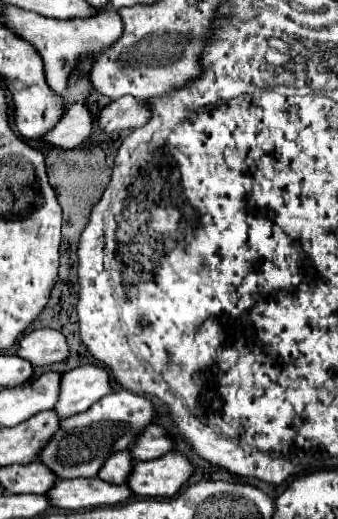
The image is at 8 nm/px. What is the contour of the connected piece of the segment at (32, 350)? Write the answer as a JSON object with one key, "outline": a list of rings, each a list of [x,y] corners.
{"outline":[[[36,329],[20,339],[18,355],[26,357],[36,367],[46,367],[52,363],[66,361],[70,357],[70,347],[60,331]]]}

